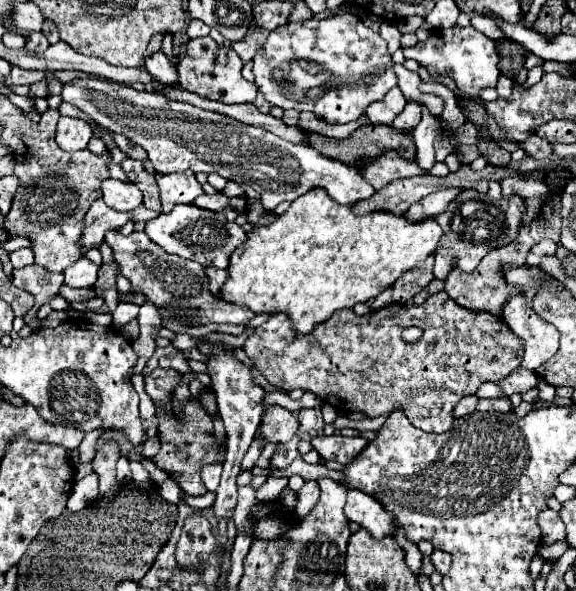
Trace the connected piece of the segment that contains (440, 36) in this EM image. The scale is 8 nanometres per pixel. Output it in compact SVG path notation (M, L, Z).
M451 26L451 28L435 30L429 36L429 40L419 42L413 48L405 48L403 54L423 64L431 74L447 74L455 78L457 88L469 98L477 98L481 88L487 88L487 86L495 88L499 78L499 68L497 68L499 56L495 50L495 42L485 34L477 32L473 26L467 26L467 28Z

